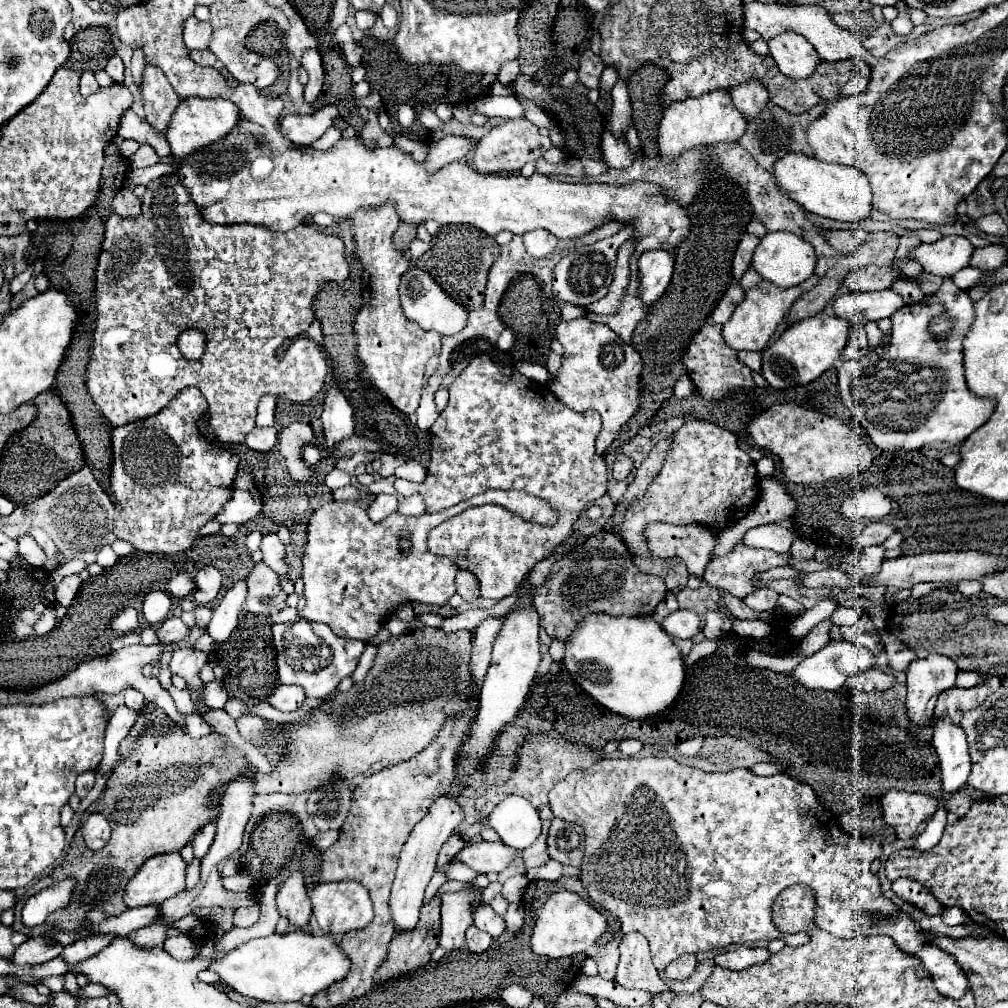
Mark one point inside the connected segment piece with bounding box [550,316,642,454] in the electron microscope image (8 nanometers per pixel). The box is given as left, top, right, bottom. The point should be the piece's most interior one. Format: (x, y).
(599, 371)

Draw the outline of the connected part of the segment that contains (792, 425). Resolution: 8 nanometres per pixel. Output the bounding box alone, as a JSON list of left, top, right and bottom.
[748,403,872,484]

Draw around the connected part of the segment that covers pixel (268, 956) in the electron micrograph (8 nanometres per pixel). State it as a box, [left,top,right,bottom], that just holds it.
[196,930,350,1002]

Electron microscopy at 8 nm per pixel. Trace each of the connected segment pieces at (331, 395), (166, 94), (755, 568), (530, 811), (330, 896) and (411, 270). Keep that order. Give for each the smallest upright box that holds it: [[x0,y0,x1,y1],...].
[[322,388,354,448],[142,64,180,134],[706,540,792,598],[464,796,542,850],[310,882,372,934],[400,240,468,334]]

